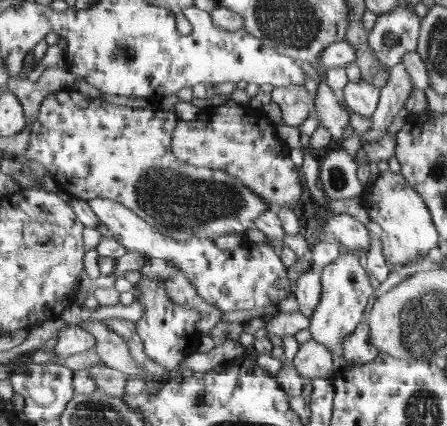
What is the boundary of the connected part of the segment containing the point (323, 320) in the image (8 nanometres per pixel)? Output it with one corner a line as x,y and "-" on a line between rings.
345,246
341,247
341,257
331,265
323,266
319,273
323,293
321,303
311,317
309,331
315,341
323,343
333,353
337,353
344,349
345,339
359,327
361,322
365,321
365,311
370,309
373,302
373,285
369,283
363,261
347,253

